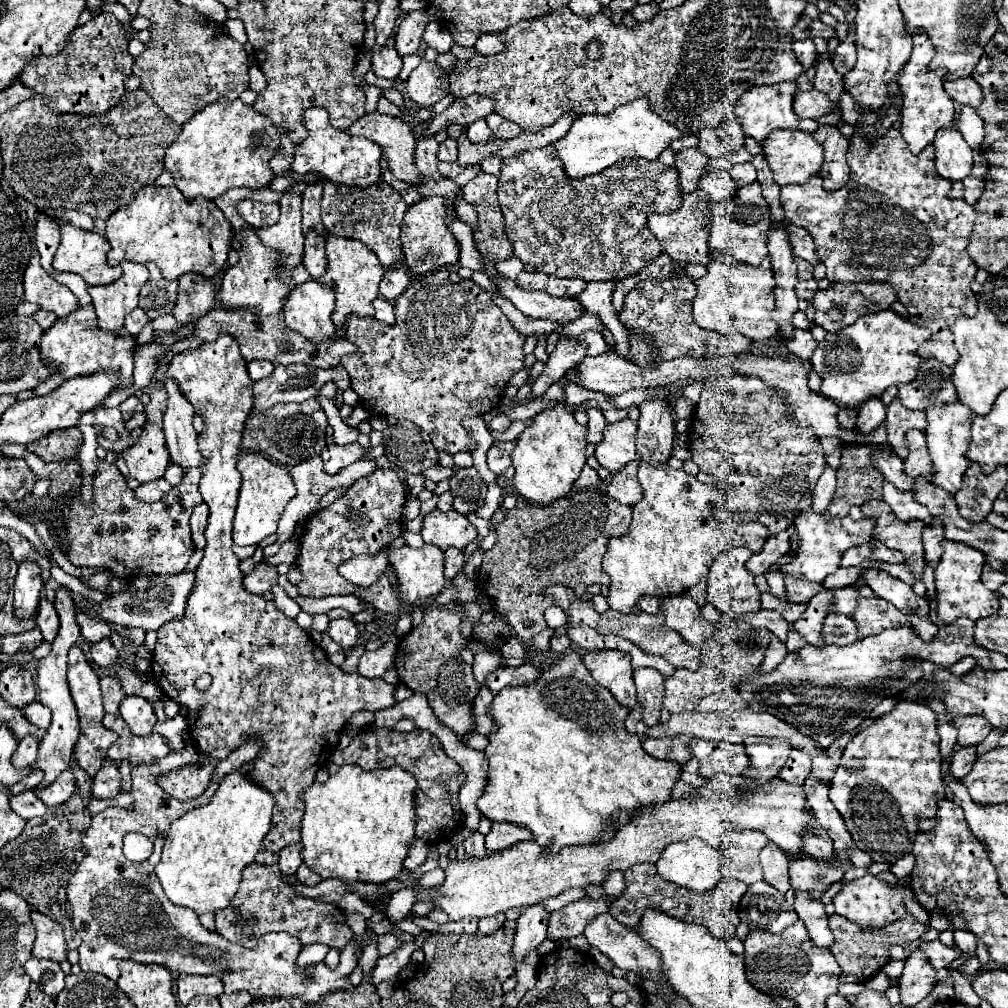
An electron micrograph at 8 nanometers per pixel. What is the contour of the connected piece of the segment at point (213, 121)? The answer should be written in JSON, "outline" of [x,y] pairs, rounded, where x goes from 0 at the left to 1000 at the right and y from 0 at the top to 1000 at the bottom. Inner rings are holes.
{"outline":[[[218,96],[214,102],[204,104],[198,112],[194,112],[188,120],[181,124],[179,136],[165,148],[163,168],[167,168],[173,176],[173,184],[181,189],[185,197],[212,197],[230,186],[248,186],[258,188],[264,186],[274,174],[270,172],[266,160],[278,150],[278,134],[270,120],[256,112],[250,104],[242,104],[238,98],[228,100],[226,96]]]}

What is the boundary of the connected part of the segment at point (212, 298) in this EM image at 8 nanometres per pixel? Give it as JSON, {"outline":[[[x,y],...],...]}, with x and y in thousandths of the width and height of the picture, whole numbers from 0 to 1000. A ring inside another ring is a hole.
{"outline":[[[187,271],[177,275],[177,299],[171,309],[177,322],[187,322],[188,318],[196,318],[202,314],[214,301],[214,285],[208,277],[198,275],[194,271]]]}

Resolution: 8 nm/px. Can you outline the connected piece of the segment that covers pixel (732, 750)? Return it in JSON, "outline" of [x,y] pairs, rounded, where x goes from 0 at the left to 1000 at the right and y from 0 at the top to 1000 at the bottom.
{"outline":[[[685,733],[687,749],[694,755],[694,769],[708,771],[712,767],[734,769],[742,759],[742,749],[734,737],[708,737],[698,733]]]}

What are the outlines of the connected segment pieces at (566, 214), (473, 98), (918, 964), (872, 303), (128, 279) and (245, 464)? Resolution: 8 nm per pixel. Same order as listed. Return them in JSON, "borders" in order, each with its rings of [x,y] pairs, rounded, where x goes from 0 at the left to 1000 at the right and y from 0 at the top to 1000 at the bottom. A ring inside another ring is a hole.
{"borders":[[[[544,144],[538,148],[512,152],[512,156],[504,156],[504,160],[498,160],[498,168],[496,168],[496,176],[494,176],[494,199],[496,199],[500,217],[502,217],[502,233],[504,233],[504,239],[508,241],[510,255],[514,255],[520,263],[526,261],[534,269],[540,269],[540,271],[550,273],[550,275],[575,275],[581,279],[603,279],[603,277],[613,279],[613,277],[619,277],[619,275],[633,271],[635,267],[645,263],[657,251],[655,241],[651,239],[651,235],[647,235],[647,229],[641,227],[641,219],[643,219],[645,211],[653,211],[653,209],[655,211],[667,211],[667,209],[675,207],[677,191],[675,191],[671,168],[657,164],[655,160],[627,160],[627,158],[613,160],[611,164],[607,164],[607,168],[599,168],[599,172],[591,172],[591,176],[577,176],[575,180],[567,180],[567,176],[563,176],[560,172],[560,164],[556,164],[556,156],[552,156],[550,144]]],[[[470,92],[470,94],[464,94],[464,96],[452,98],[440,112],[433,114],[427,120],[423,132],[431,134],[433,130],[442,128],[446,122],[464,126],[466,122],[470,122],[474,118],[482,118],[486,112],[490,112],[490,100],[488,100],[488,96],[480,96],[476,92]]],[[[907,941],[899,951],[897,965],[891,971],[893,989],[897,999],[907,999],[913,995],[929,977],[929,961],[917,949],[915,941]]],[[[853,281],[853,283],[825,283],[819,289],[812,289],[805,297],[810,305],[810,314],[808,318],[817,324],[819,328],[831,328],[837,322],[847,320],[849,316],[861,313],[861,311],[871,311],[877,307],[883,307],[883,303],[889,299],[889,289],[885,289],[883,283],[869,283],[869,281]],[[819,307],[833,307],[835,316],[833,318],[823,318]]],[[[121,259],[121,275],[109,283],[89,285],[97,324],[105,330],[117,330],[121,326],[125,311],[137,305],[137,291],[147,279],[147,267],[141,261]]],[[[244,447],[238,453],[236,467],[240,469],[240,489],[242,491],[238,491],[238,501],[234,503],[232,539],[234,541],[256,541],[262,533],[274,529],[276,517],[278,517],[284,501],[294,491],[294,483],[292,483],[288,467],[284,463],[274,461],[252,447]]]]}

